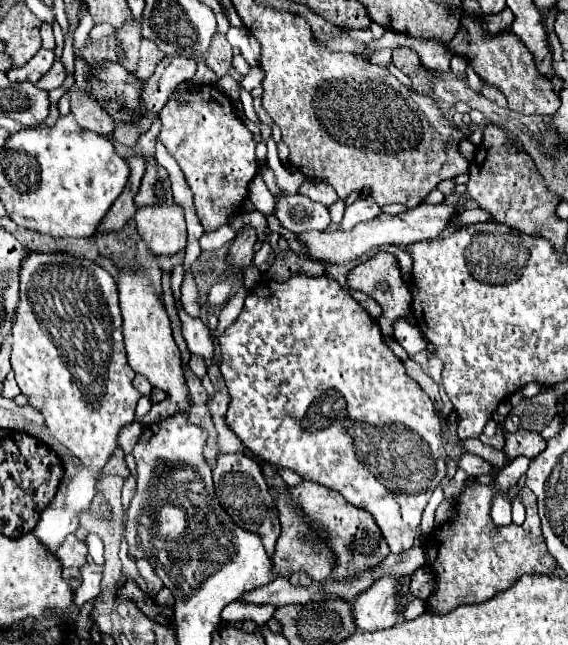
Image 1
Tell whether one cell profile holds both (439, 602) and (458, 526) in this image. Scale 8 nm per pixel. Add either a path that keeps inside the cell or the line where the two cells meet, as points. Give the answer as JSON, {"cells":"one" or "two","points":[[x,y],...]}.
{"cells":"one","points":[[447,575]]}

